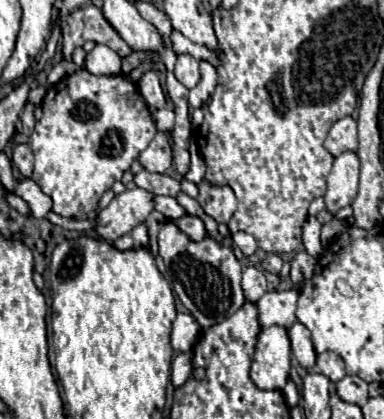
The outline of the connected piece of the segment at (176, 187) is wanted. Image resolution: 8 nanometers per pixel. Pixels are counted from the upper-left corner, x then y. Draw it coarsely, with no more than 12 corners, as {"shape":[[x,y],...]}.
{"shape":[[140,171],[136,187],[154,195],[176,197],[180,183],[170,175]]}

